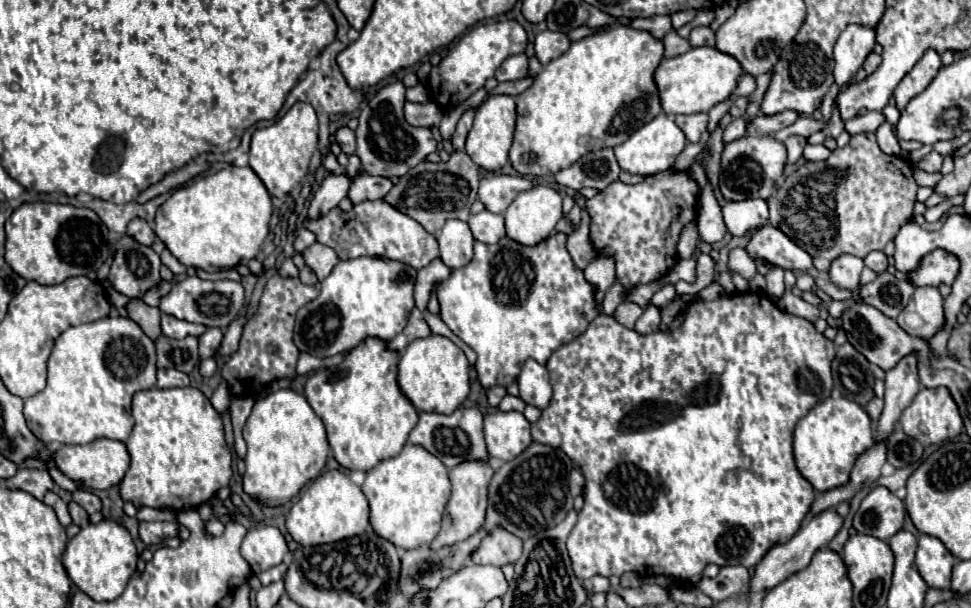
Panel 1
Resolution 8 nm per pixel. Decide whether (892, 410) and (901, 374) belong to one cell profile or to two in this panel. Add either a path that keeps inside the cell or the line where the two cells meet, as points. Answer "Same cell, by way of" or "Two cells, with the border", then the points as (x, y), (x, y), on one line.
Same cell, by way of (892, 409)

